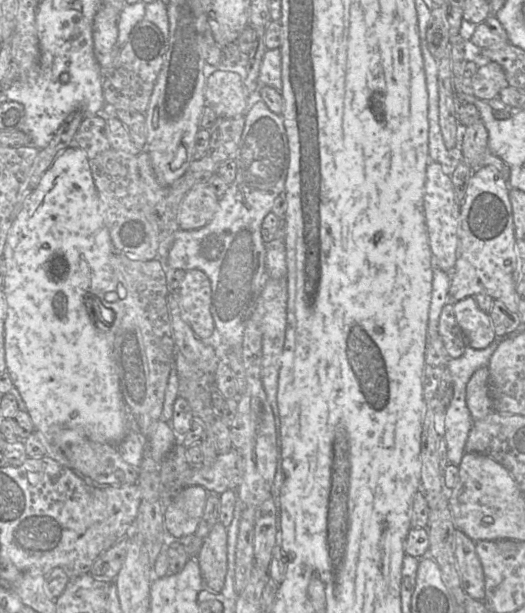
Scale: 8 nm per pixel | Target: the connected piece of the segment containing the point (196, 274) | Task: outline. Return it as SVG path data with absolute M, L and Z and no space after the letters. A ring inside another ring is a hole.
M198 269L186 271L177 293L181 317L200 340L210 337L215 325L211 314L211 285L207 275Z

